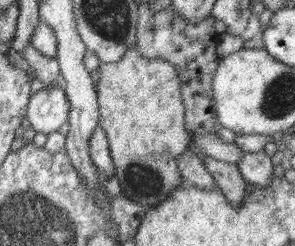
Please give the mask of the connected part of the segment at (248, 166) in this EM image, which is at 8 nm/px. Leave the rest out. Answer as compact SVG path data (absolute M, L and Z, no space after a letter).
M245 151L242 156L243 158L236 164L241 172L241 177L255 186L269 186L273 180L274 166L277 160L270 159L264 151Z

